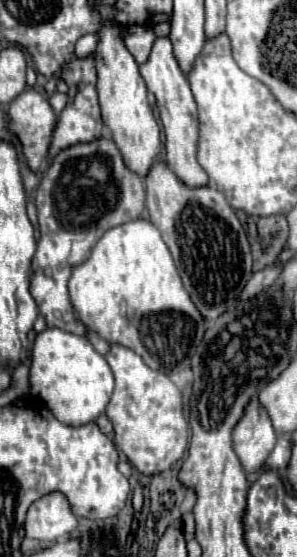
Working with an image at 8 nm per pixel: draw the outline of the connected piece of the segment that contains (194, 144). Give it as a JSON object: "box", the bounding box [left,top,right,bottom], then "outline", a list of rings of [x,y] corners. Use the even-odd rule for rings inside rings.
{"box":[140,38,208,188],"outline":[[[158,38],[154,42],[154,48],[150,52],[150,58],[140,64],[140,76],[146,82],[146,88],[156,94],[158,108],[160,108],[160,120],[164,124],[166,134],[166,162],[170,170],[188,186],[188,188],[202,188],[208,186],[208,176],[202,170],[202,166],[196,160],[196,148],[198,148],[198,114],[196,114],[196,102],[192,98],[188,80],[182,76],[182,70],[178,68],[178,62],[174,60],[170,40]]]}

